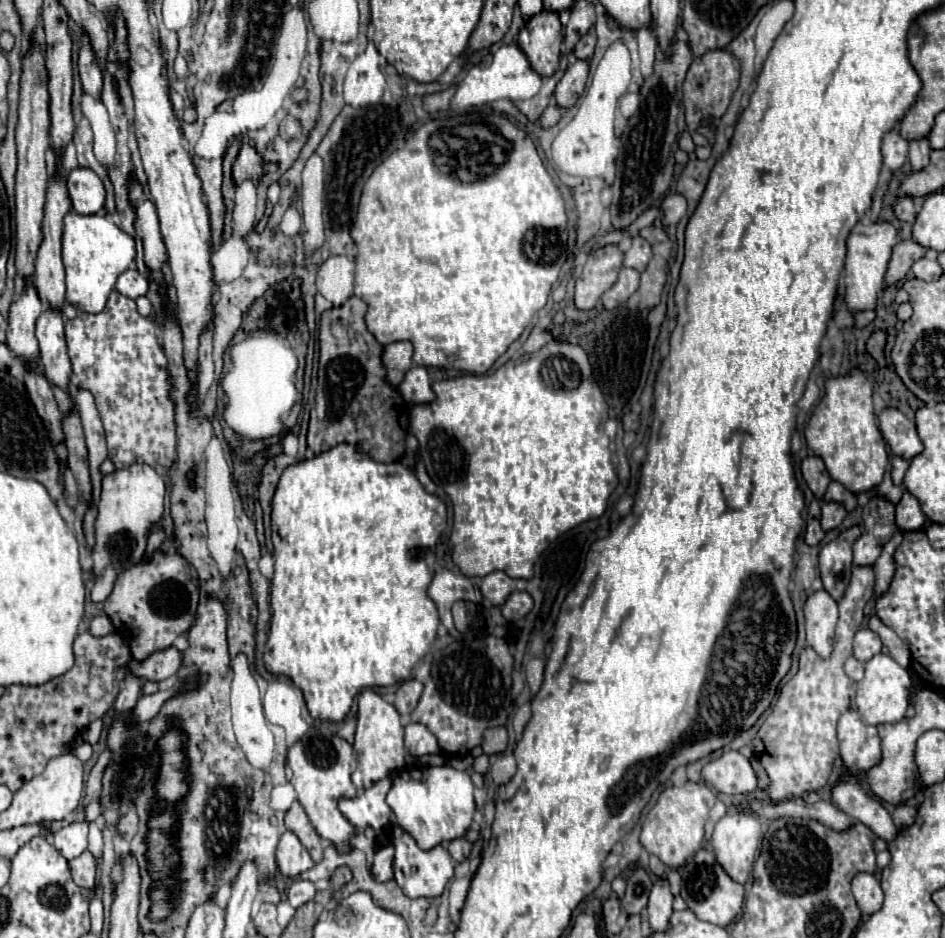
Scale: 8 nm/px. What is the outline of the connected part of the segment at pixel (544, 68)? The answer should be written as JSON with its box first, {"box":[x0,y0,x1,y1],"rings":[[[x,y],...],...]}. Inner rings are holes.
{"box":[519,10,563,78],"rings":[[[541,10],[531,16],[519,30],[519,48],[529,58],[535,72],[543,78],[559,68],[559,54],[563,44],[563,26],[557,12]]]}

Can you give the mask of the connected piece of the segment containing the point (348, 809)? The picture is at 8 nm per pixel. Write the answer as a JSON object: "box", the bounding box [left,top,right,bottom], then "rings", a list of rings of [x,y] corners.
{"box":[339,778,391,830],"rings":[[[383,778],[365,792],[359,792],[355,798],[339,798],[339,812],[353,824],[355,830],[381,830],[391,818],[391,808],[385,802],[389,788],[391,778]]]}

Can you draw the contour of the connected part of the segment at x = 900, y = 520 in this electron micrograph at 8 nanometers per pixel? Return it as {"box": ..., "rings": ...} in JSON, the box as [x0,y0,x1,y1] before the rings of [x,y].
{"box":[897,490,925,532],"rings":[[[907,490],[903,492],[901,502],[897,504],[897,526],[905,532],[923,530],[923,526],[925,526],[925,514],[921,512],[921,504]]]}

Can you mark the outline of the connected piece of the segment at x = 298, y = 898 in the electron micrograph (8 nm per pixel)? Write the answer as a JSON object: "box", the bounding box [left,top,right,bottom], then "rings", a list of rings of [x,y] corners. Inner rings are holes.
{"box":[287,880,315,908],"rings":[[[295,880],[287,890],[287,900],[293,908],[299,908],[301,904],[313,900],[315,896],[315,884],[309,880]]]}

